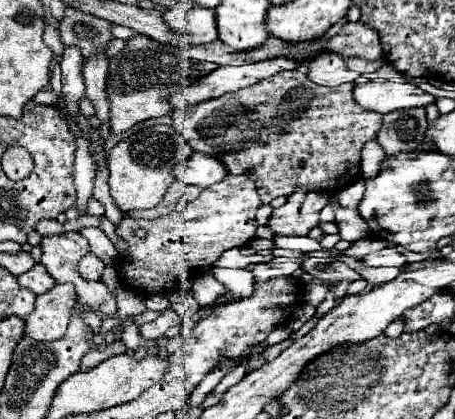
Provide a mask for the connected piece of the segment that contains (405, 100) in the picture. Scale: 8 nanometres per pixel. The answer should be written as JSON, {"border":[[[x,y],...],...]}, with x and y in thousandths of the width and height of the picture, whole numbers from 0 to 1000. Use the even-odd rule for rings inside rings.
{"border":[[[807,193],[802,200],[780,200],[776,229],[789,253],[833,272],[912,253],[938,258],[956,243],[956,229],[899,196]]]}

